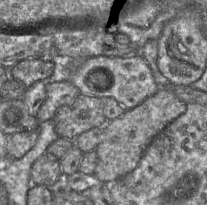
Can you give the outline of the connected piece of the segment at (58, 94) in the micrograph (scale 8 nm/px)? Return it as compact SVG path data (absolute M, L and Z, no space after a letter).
M49 80L46 82L46 98L36 115L41 123L54 118L57 110L73 100L80 94L77 87L70 81Z

